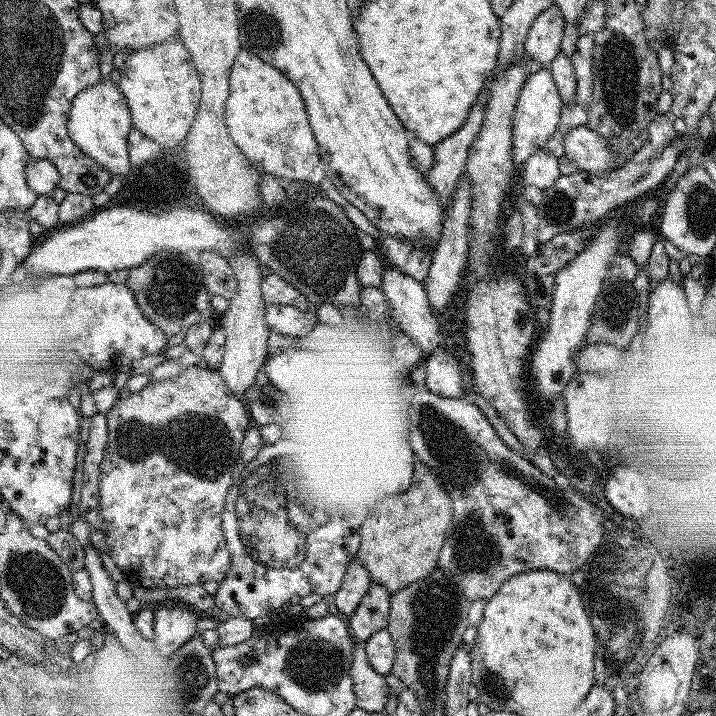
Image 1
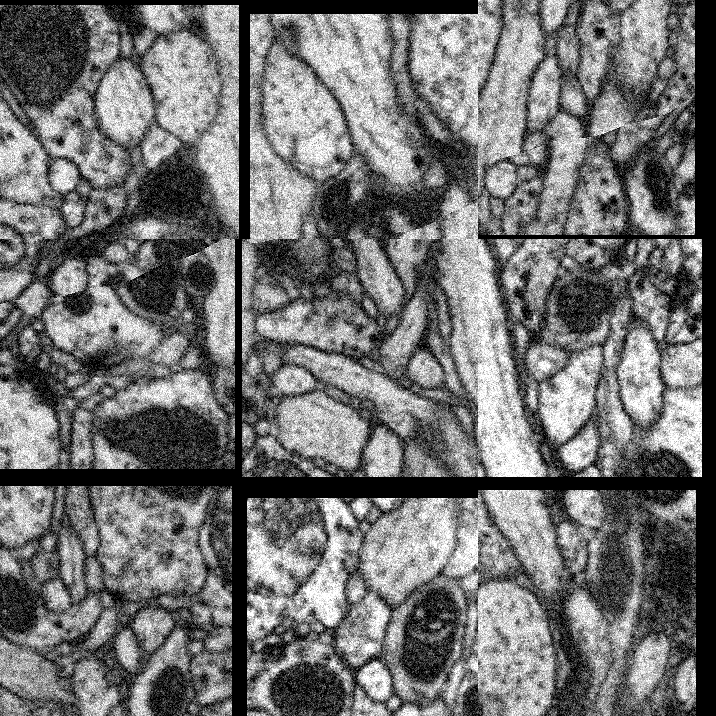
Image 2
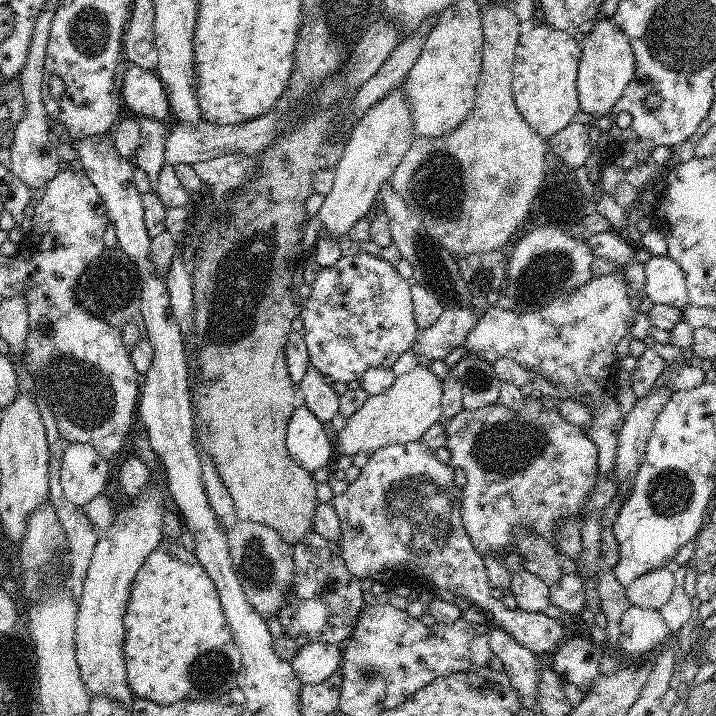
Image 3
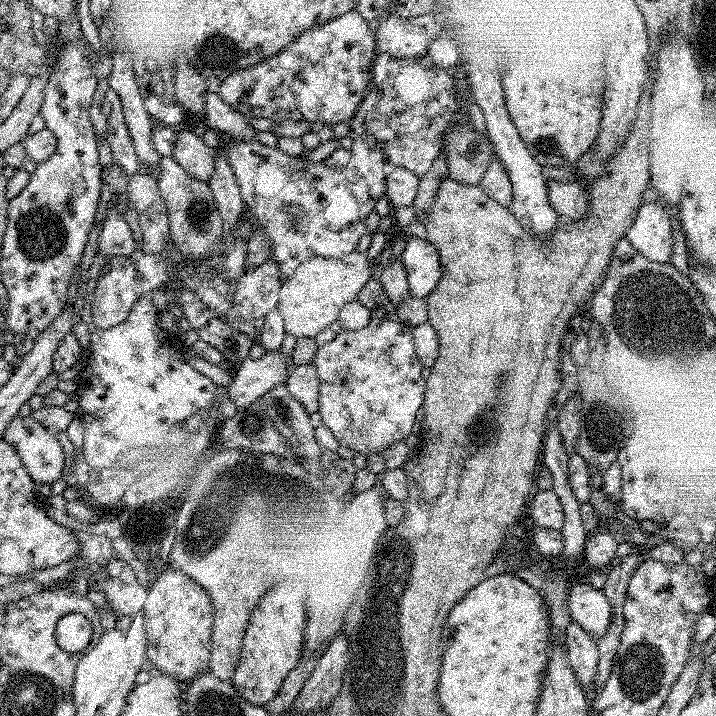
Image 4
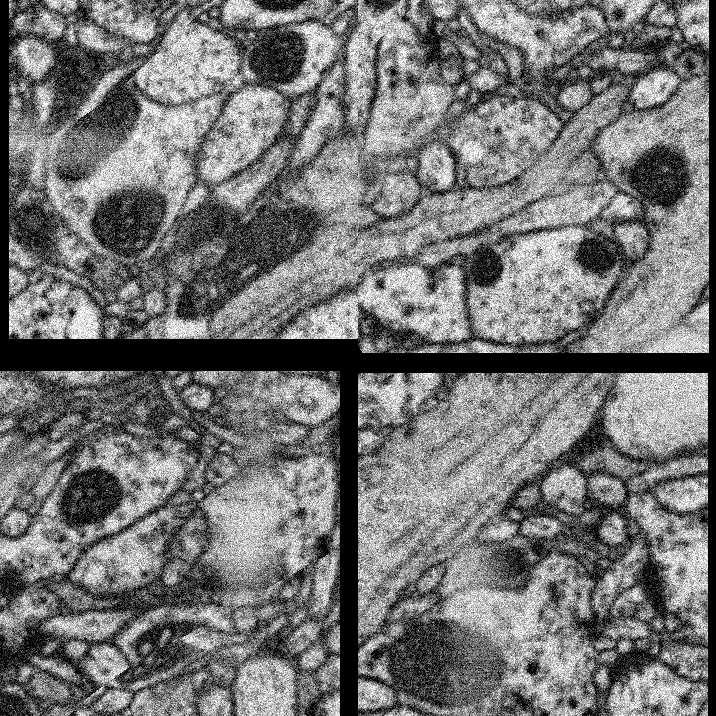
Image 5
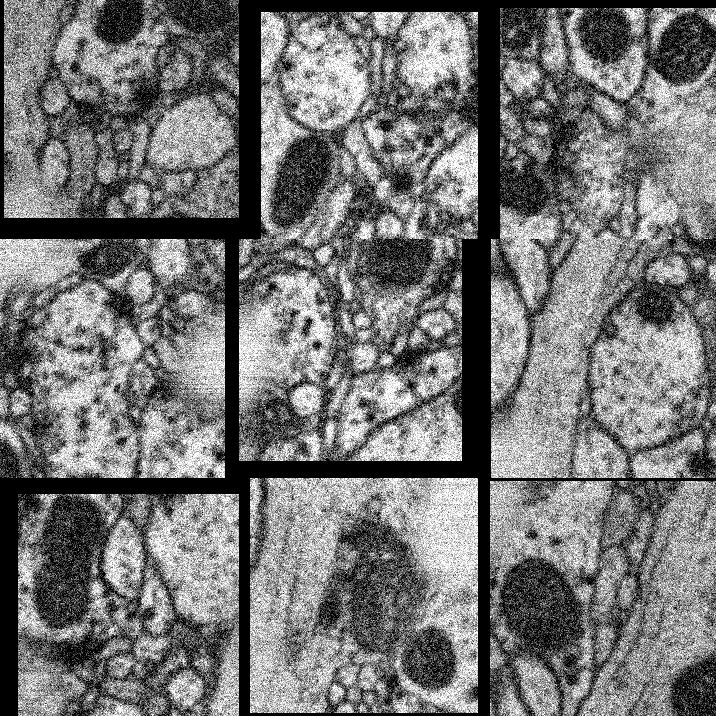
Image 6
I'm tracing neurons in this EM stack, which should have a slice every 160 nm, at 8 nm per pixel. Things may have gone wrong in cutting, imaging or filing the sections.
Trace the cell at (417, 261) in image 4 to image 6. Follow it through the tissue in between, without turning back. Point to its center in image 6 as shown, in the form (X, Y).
(56, 156)

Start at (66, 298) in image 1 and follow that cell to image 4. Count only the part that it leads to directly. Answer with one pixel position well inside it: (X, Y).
(41, 455)

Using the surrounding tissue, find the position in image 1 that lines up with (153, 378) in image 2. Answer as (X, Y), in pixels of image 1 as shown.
(177, 381)

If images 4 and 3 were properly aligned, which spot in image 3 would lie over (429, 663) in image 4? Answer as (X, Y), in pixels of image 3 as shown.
(293, 38)

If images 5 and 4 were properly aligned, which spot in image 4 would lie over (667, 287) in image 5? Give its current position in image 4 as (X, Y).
(613, 204)

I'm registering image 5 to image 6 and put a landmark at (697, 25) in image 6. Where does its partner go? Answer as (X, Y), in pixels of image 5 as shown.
(98, 484)

